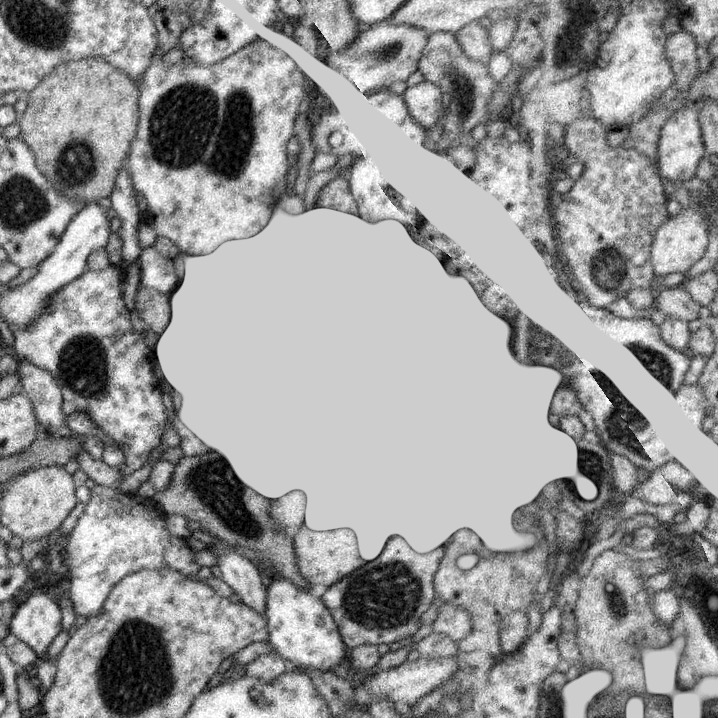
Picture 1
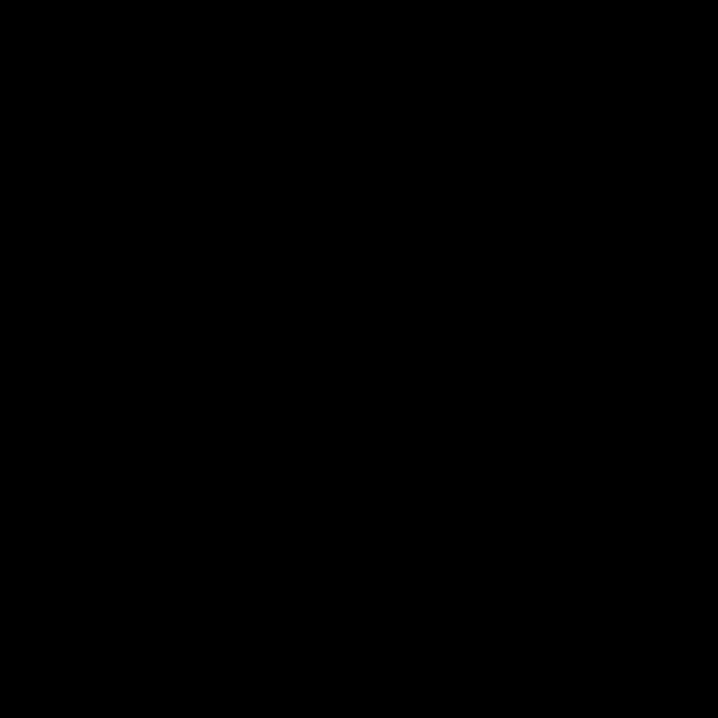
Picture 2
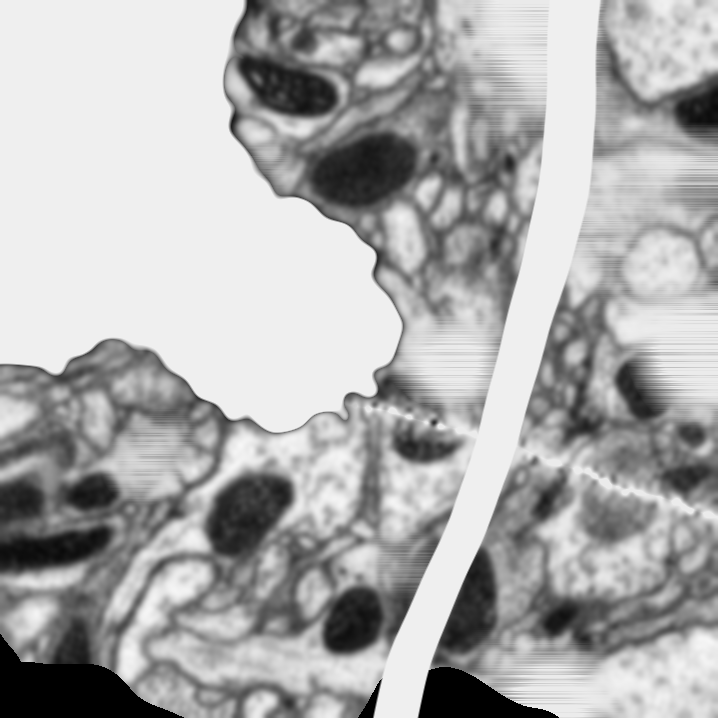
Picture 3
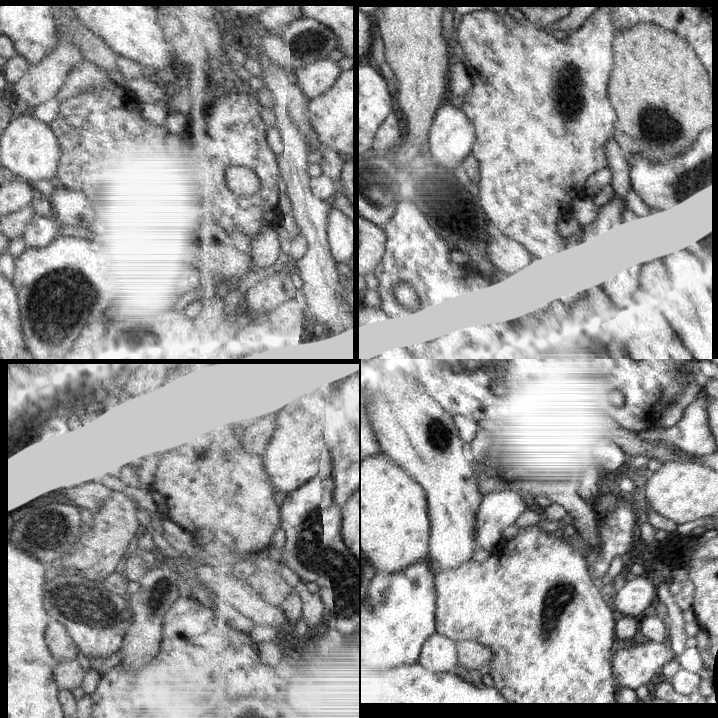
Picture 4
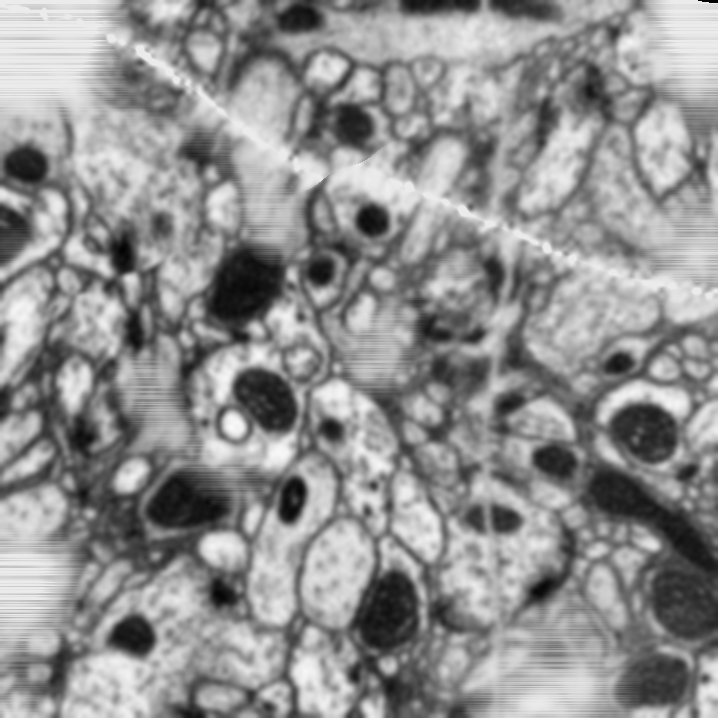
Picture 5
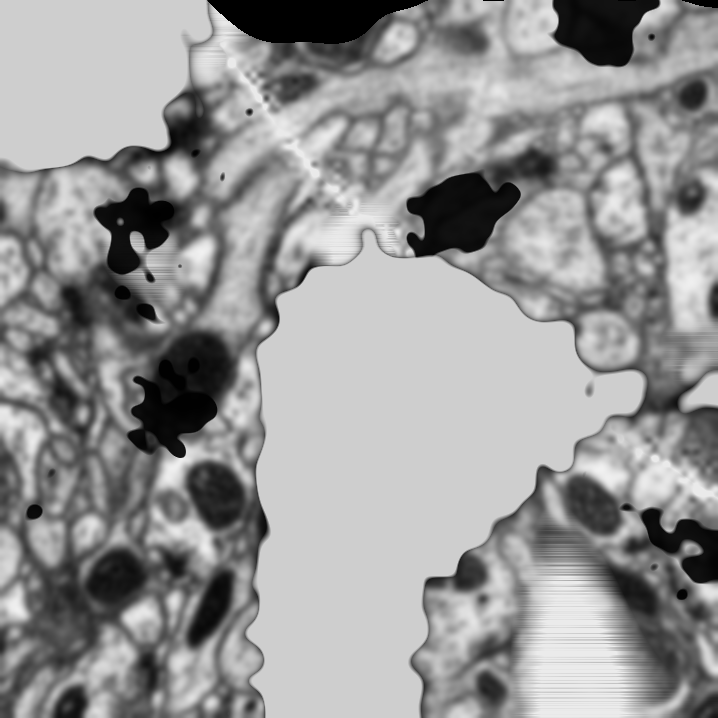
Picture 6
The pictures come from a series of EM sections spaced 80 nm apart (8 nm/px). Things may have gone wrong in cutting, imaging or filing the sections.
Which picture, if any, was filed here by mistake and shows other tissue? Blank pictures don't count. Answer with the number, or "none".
3

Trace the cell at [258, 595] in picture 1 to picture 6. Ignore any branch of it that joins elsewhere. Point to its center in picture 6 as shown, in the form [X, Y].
[143, 618]

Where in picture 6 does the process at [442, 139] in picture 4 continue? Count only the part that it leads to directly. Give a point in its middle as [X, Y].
[191, 270]

